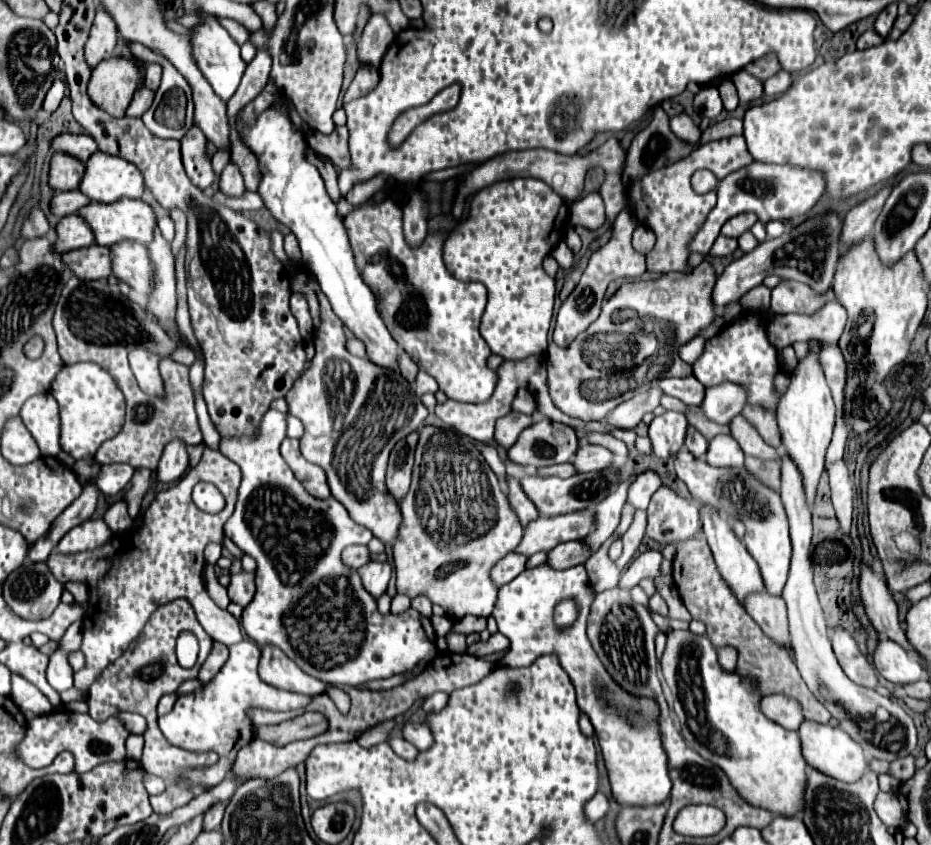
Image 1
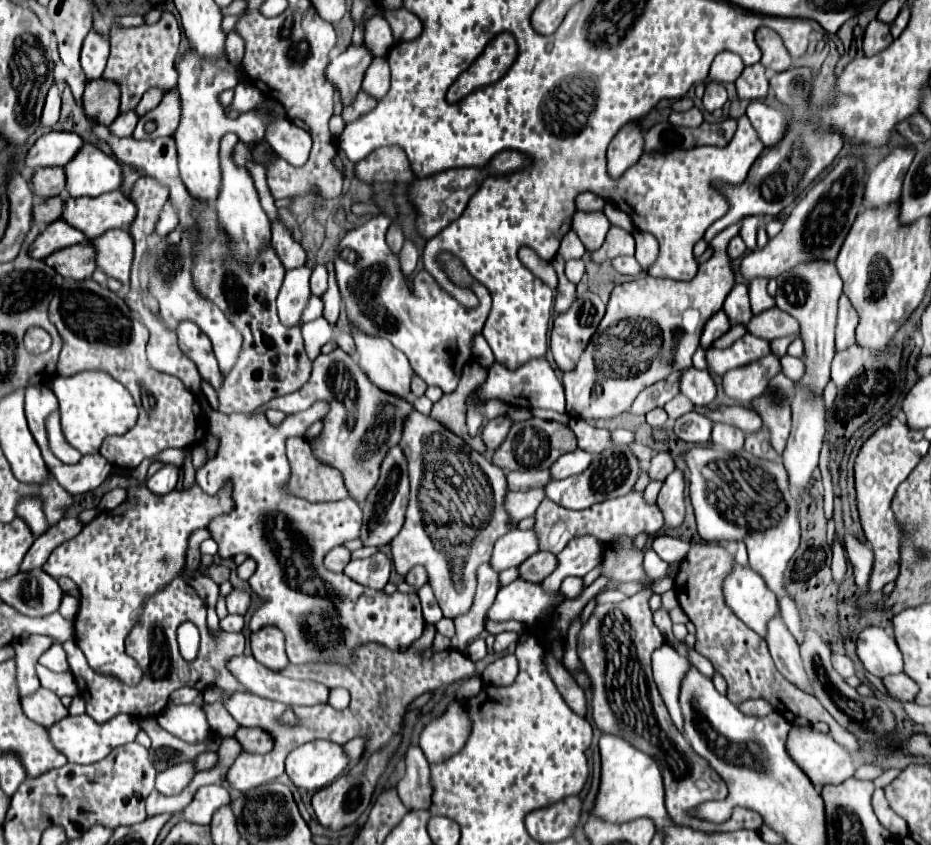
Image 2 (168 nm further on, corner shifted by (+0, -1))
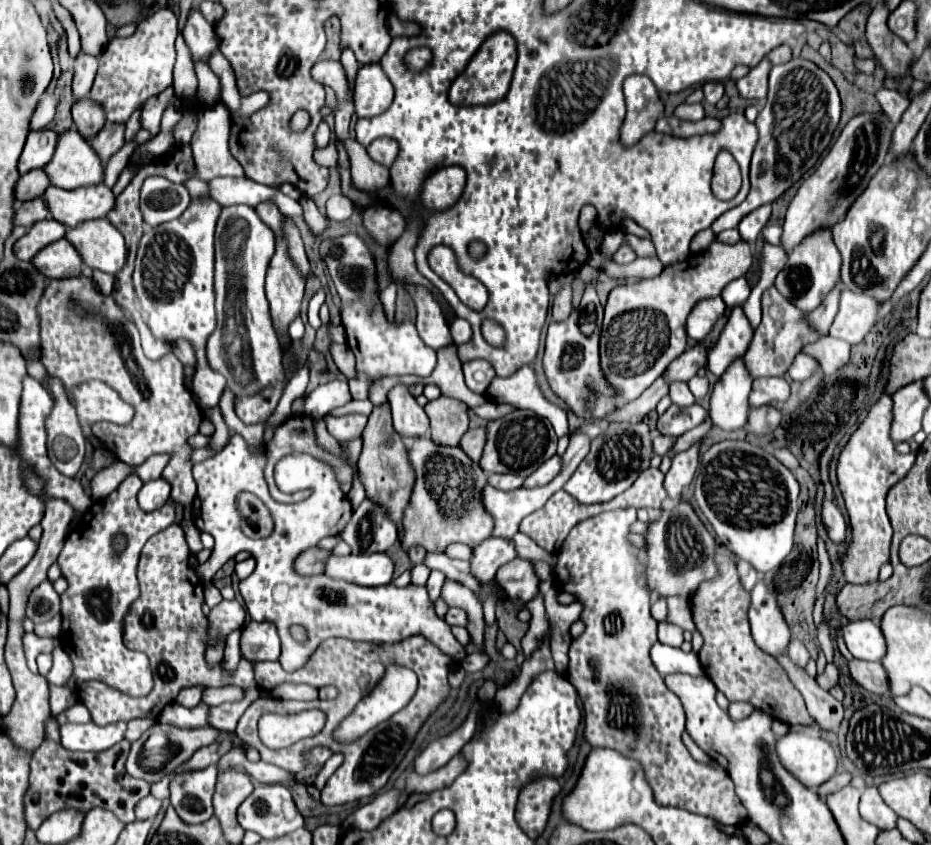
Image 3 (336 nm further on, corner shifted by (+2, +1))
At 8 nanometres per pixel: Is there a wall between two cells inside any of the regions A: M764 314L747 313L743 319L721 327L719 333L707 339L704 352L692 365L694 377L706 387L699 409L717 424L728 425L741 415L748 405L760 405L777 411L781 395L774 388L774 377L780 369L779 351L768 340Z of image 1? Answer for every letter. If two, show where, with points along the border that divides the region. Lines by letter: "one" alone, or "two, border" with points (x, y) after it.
A: two, border (706, 389), (721, 382), (739, 383), (745, 389), (747, 402)

